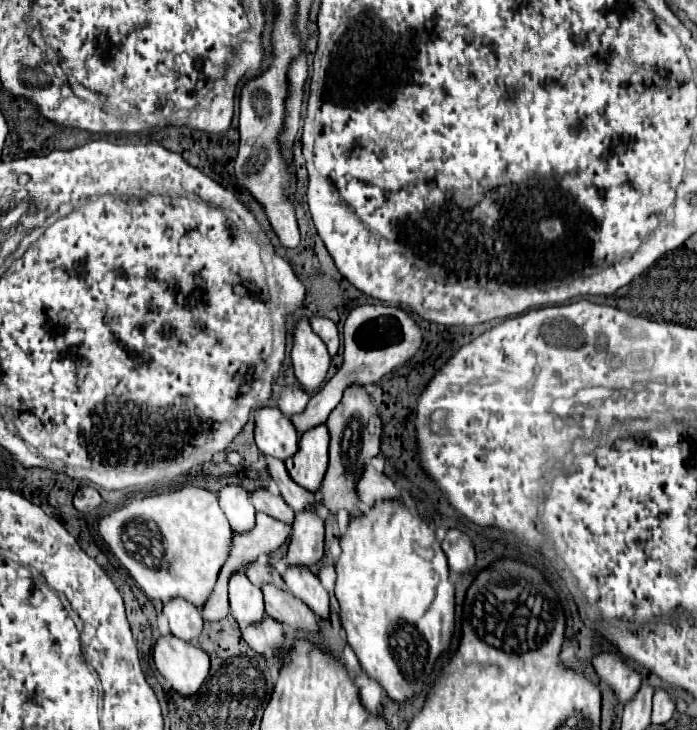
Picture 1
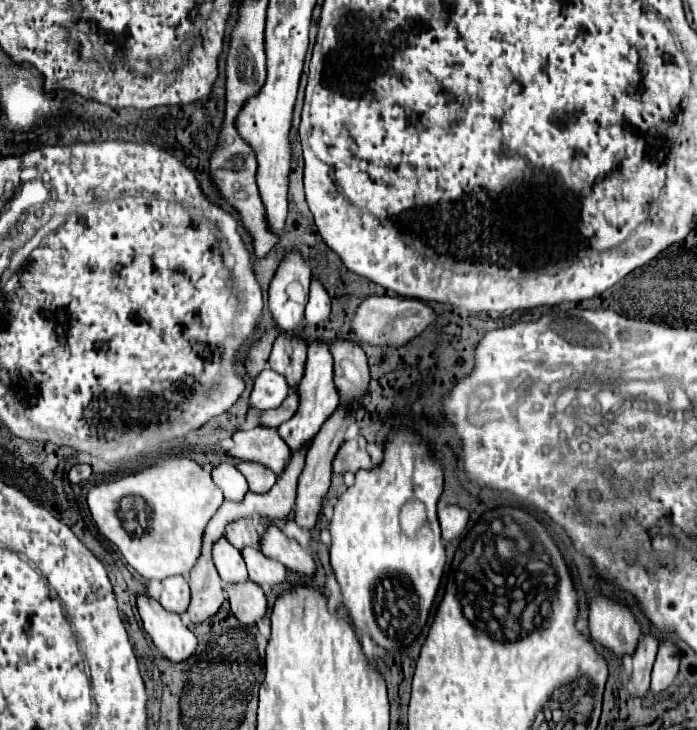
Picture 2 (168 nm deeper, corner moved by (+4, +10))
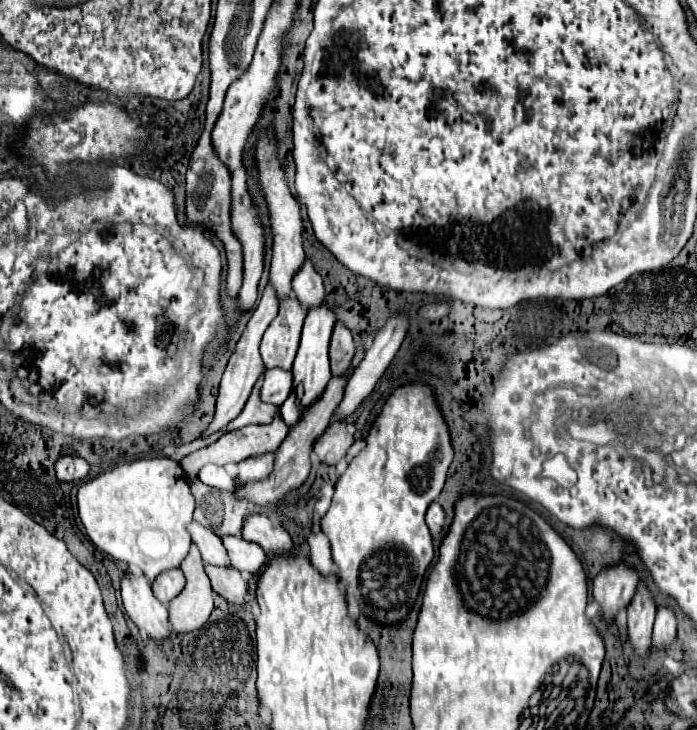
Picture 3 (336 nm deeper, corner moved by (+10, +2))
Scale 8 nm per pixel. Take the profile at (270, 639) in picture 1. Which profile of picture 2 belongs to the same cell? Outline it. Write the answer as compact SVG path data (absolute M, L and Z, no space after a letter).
M253 582L237 584L237 586L231 586L227 592L231 602L231 612L243 626L253 626L265 616L267 600L263 590L257 584Z

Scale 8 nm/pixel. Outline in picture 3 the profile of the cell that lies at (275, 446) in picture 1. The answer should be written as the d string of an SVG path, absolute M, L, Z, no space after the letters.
M271 368L265 372L265 382L261 388L261 400L281 406L281 402L285 402L285 398L291 394L293 390L293 374L291 370L277 370Z

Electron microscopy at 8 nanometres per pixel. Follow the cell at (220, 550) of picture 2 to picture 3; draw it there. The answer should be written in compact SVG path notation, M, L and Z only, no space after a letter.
M195 520L187 526L187 530L189 530L193 542L199 548L199 552L203 556L203 562L215 564L215 566L229 566L229 556L227 556L227 550L225 550L219 536L215 536L209 528L201 526Z

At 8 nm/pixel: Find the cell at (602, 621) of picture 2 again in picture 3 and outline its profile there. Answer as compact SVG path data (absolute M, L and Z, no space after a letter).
M625 564L607 566L595 576L593 598L599 602L605 620L611 620L619 608L631 602L637 582L639 582L637 570Z

